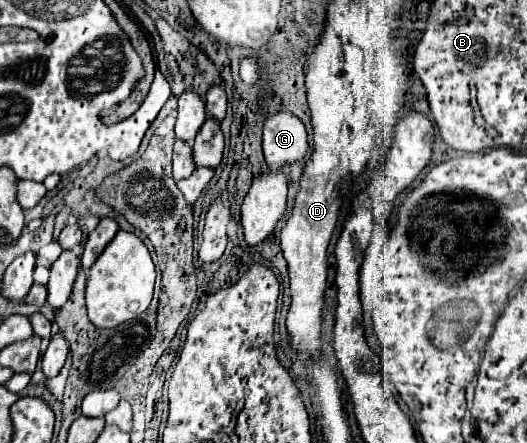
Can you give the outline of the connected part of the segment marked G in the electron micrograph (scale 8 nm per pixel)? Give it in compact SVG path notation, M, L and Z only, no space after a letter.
M276 113L264 123L266 165L280 169L302 161L310 151L308 133L302 121L290 113Z

